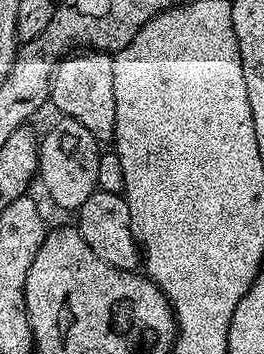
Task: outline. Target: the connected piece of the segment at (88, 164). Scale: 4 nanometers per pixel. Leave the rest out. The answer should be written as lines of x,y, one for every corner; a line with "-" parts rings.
58,118
41,137
38,145
38,176
52,194
56,207
78,210
98,187
96,169
100,166
100,144
80,122

